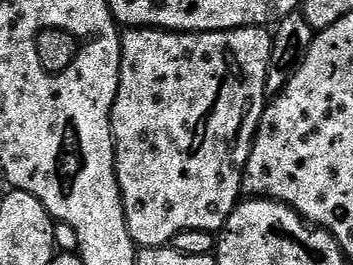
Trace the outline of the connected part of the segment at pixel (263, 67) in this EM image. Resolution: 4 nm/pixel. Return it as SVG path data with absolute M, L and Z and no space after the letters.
M265 27L228 29L222 33L171 33L167 29L130 29L121 34L121 70L119 91L115 95L113 114L109 126L113 132L113 150L117 164L117 186L121 192L121 206L125 208L127 231L133 244L141 249L160 249L168 246L183 231L198 229L216 234L227 223L243 197L243 173L245 161L253 147L253 137L267 104L265 80L271 59L273 38Z

